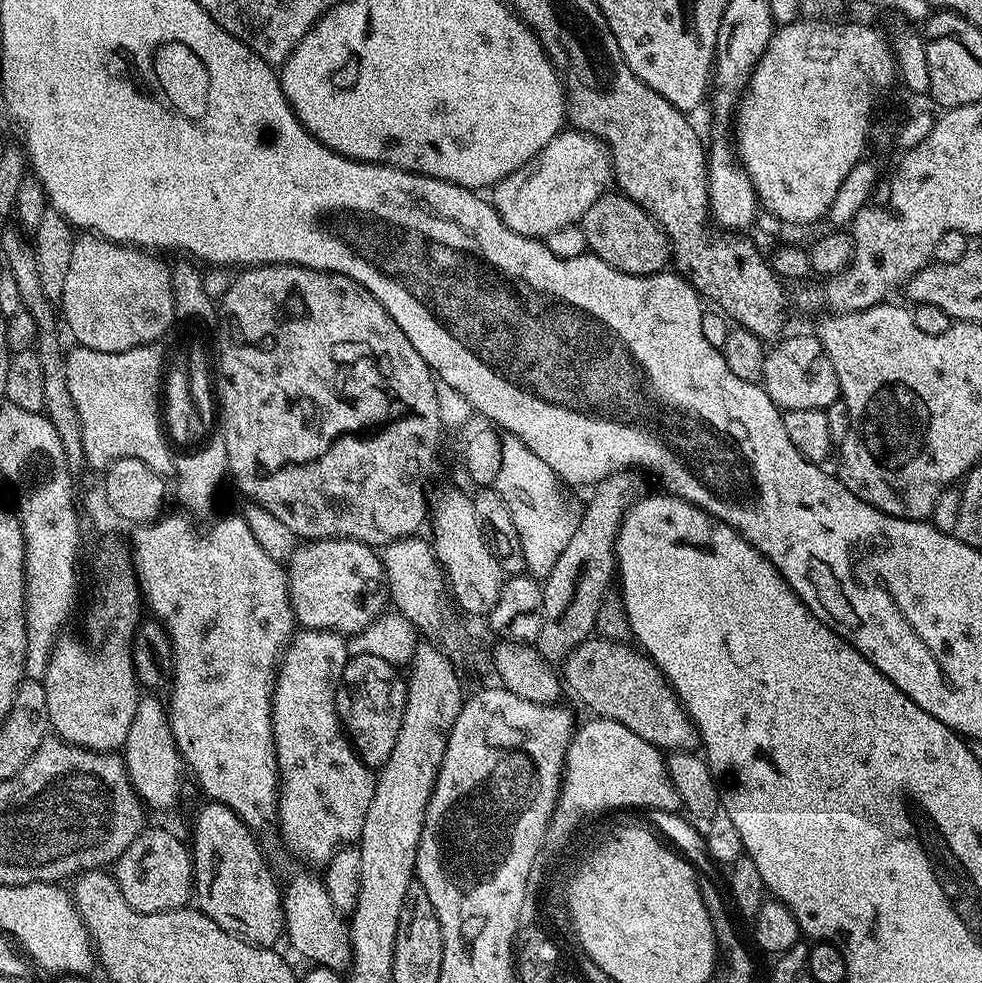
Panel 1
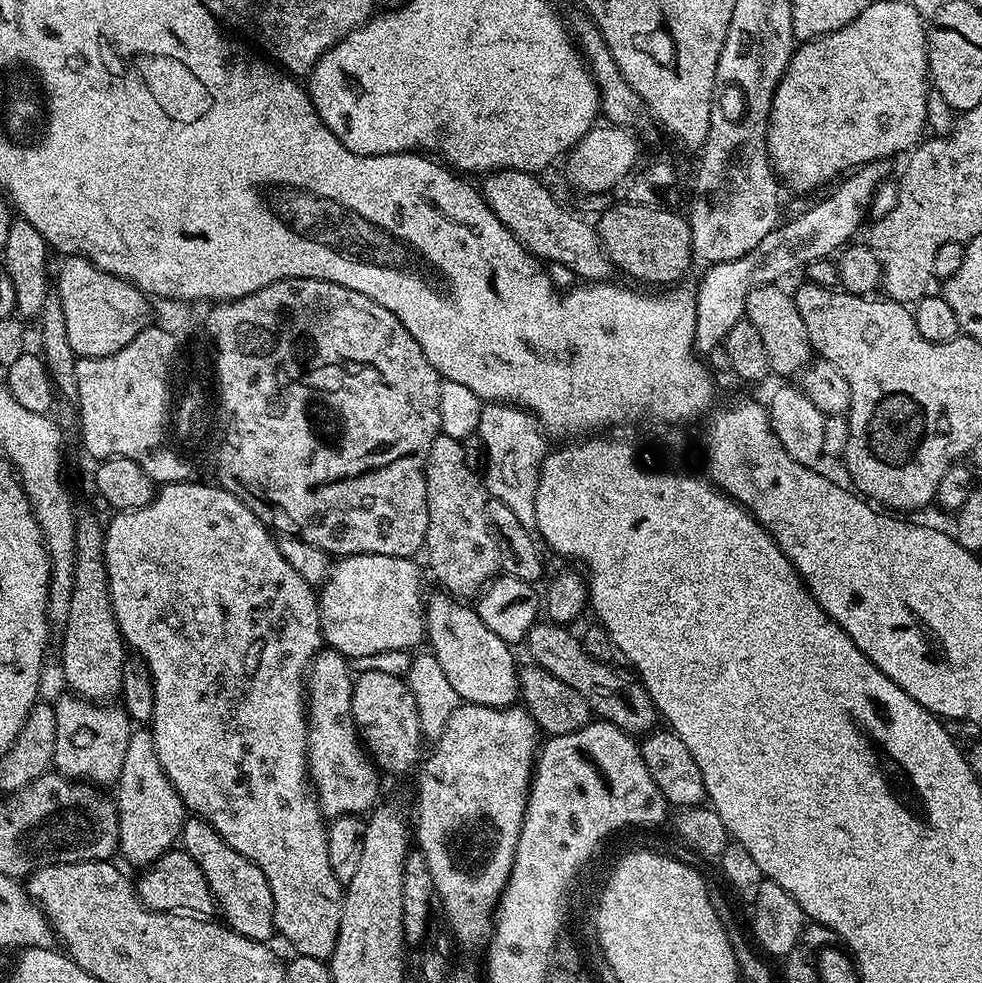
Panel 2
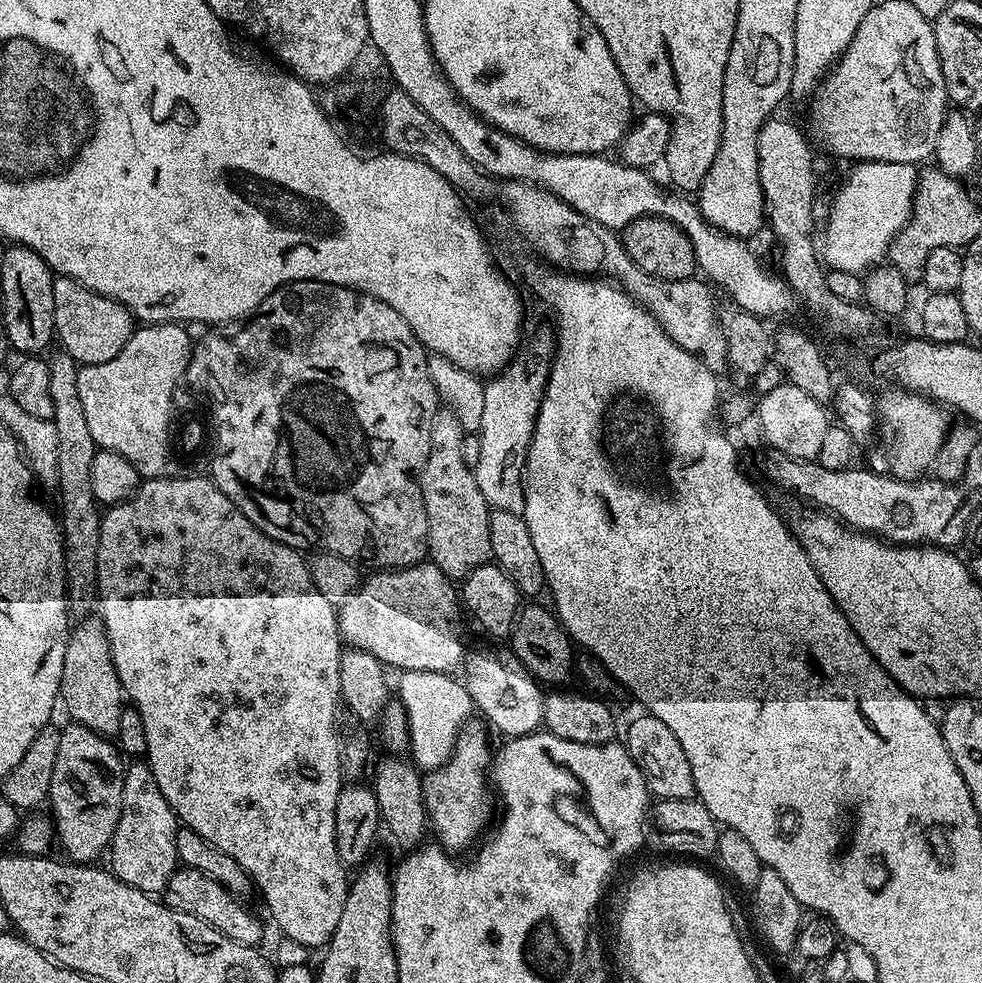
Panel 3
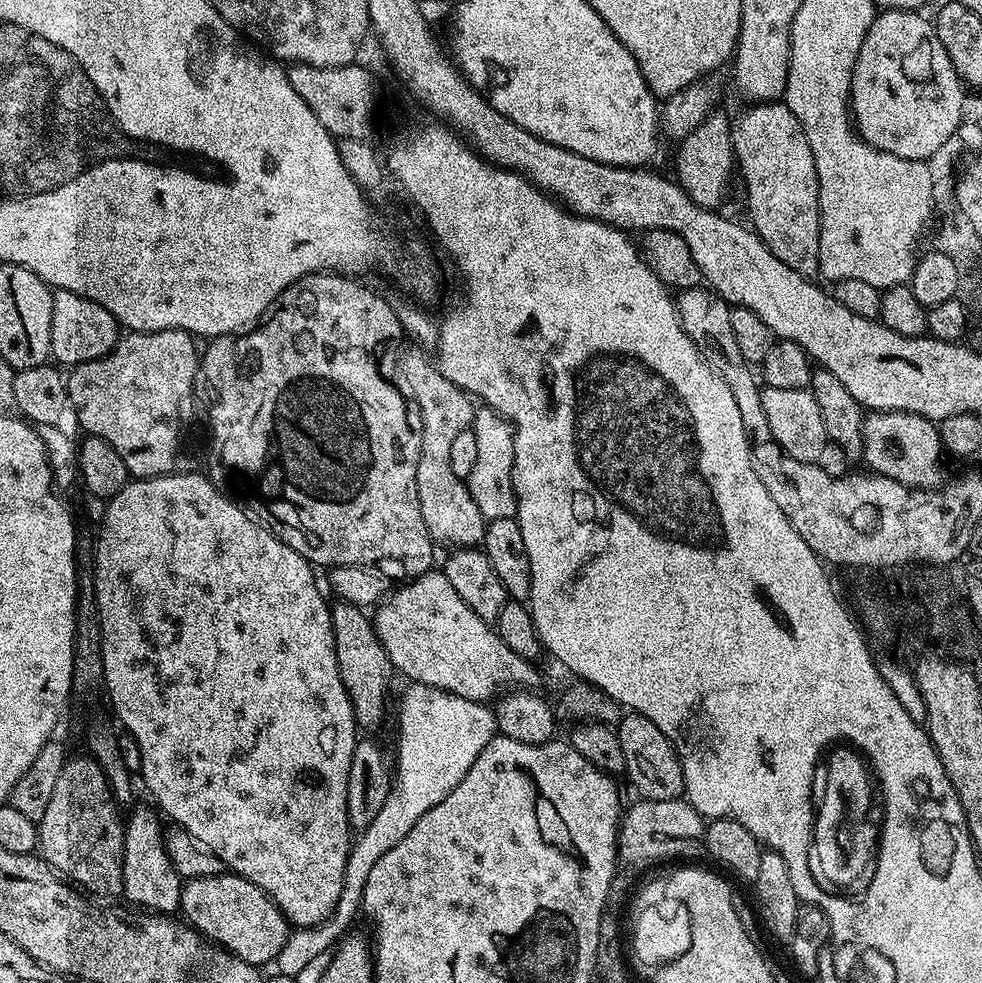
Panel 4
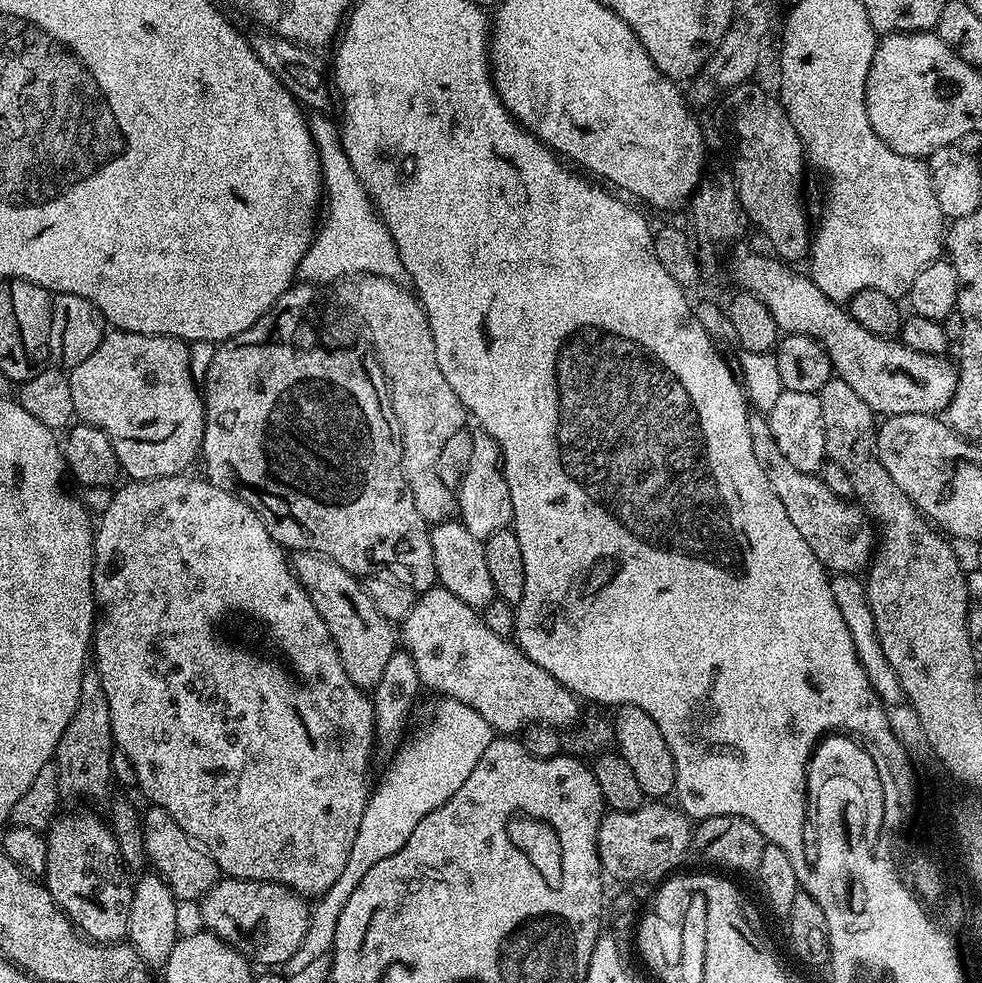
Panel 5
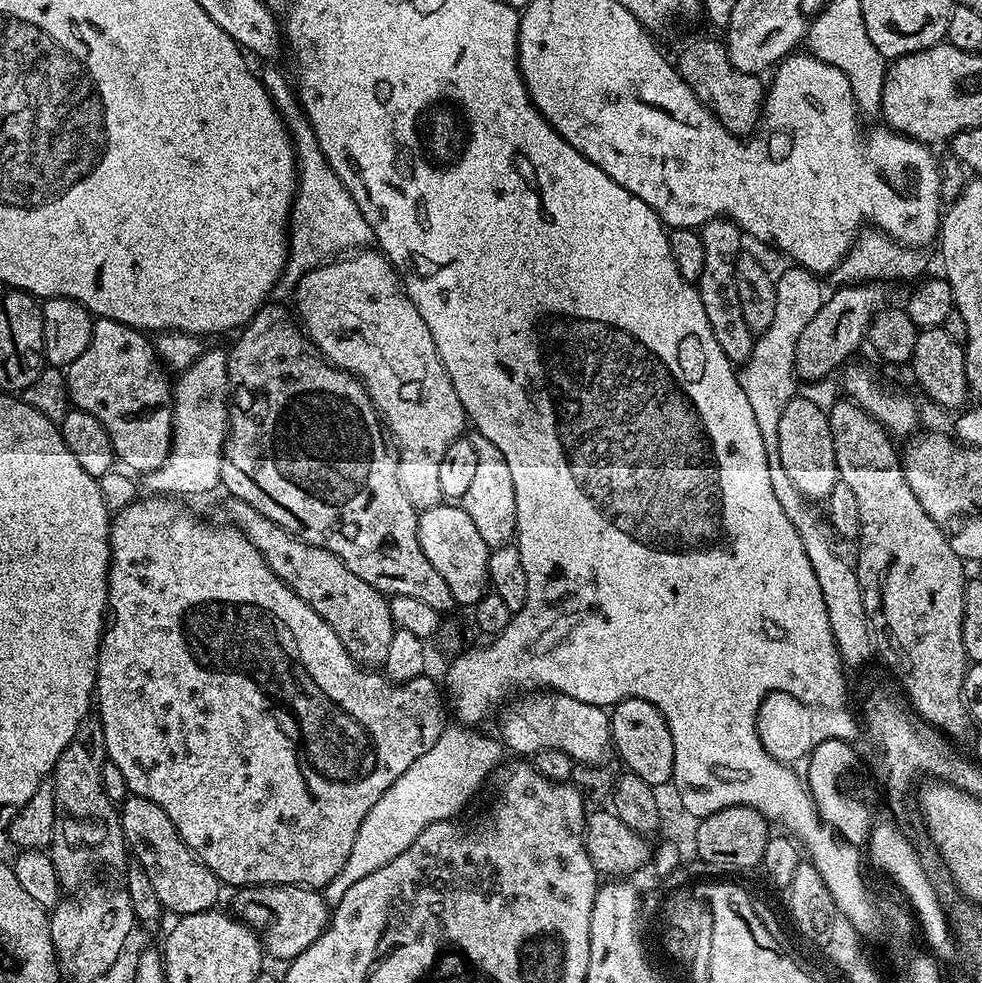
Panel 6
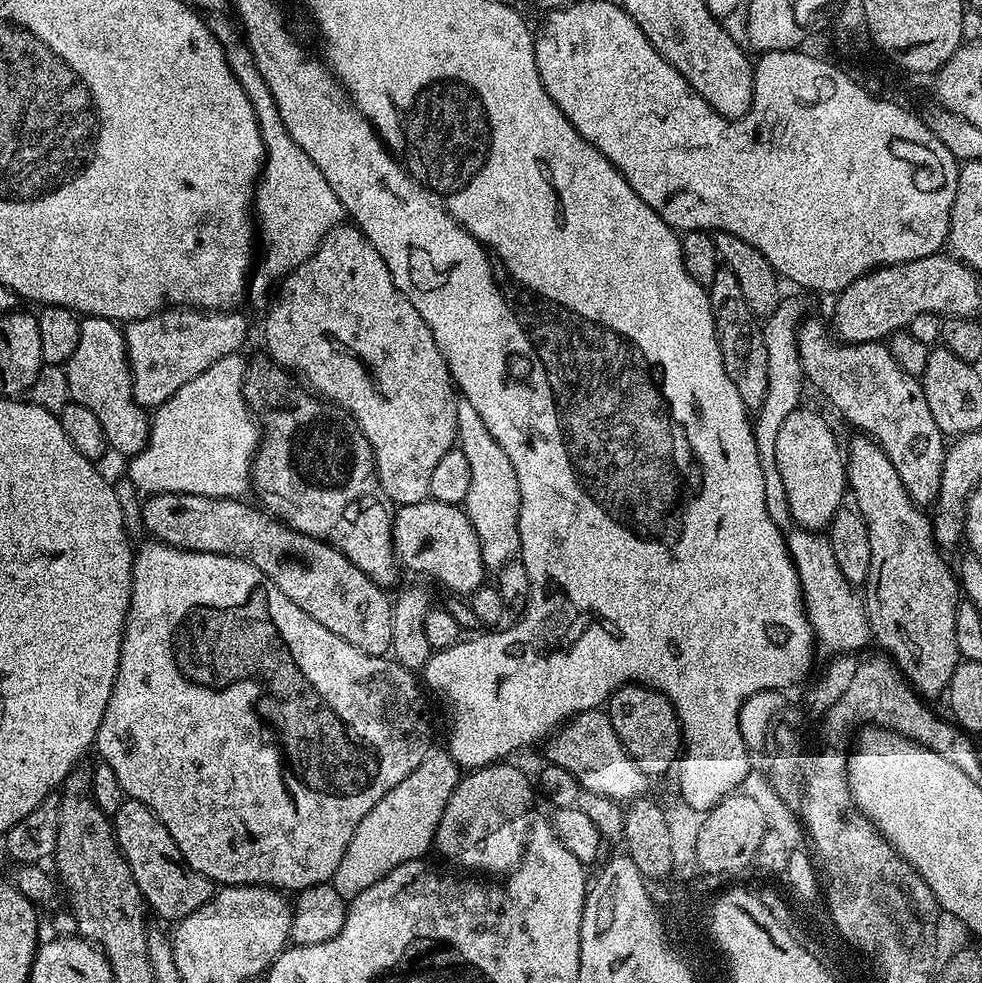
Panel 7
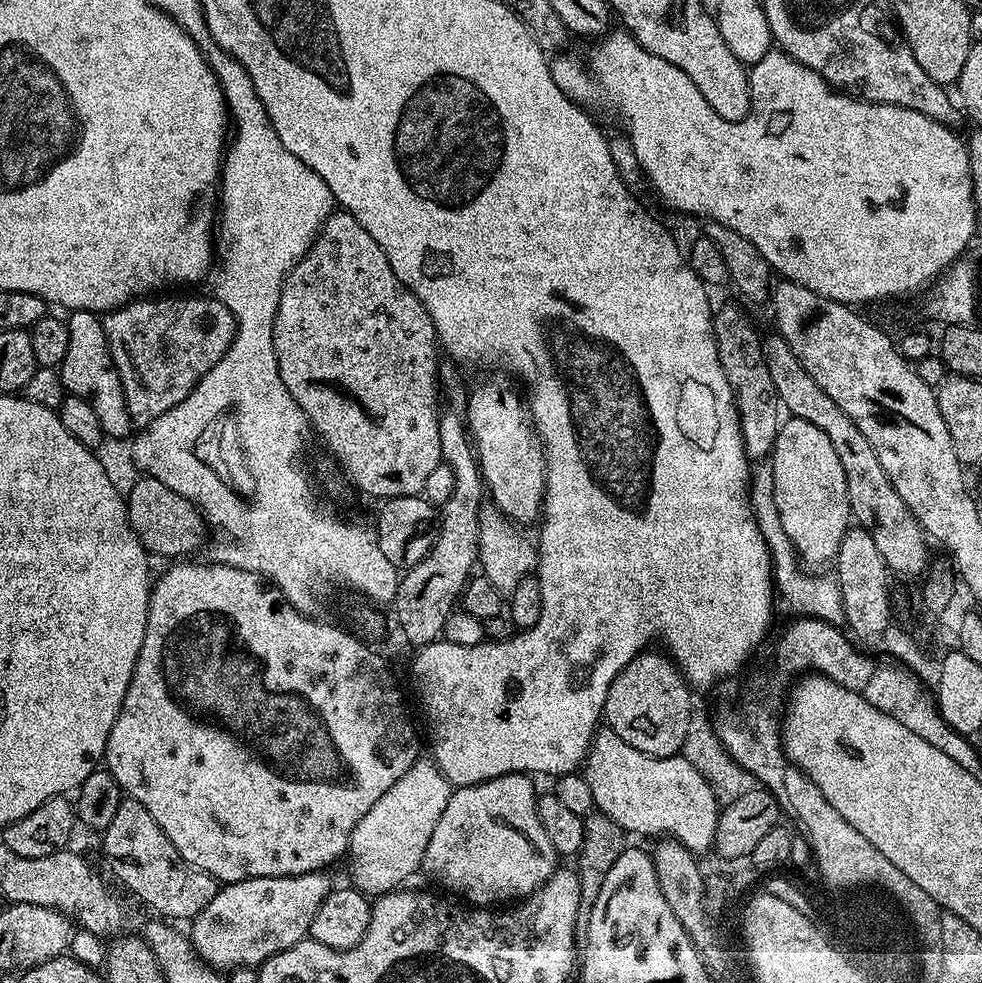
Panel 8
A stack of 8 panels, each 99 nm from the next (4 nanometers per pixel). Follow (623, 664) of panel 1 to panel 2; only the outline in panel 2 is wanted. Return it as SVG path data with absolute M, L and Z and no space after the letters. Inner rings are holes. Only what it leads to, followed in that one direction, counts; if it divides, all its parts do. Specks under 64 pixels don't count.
M537 622L533 624L526 637L531 663L542 666L558 682L572 686L589 704L591 711L599 719L618 726L629 734L647 734L657 727L658 713L656 704L643 684L633 673L614 668L611 663L592 660L584 652L579 635L567 632L569 629L560 623Z

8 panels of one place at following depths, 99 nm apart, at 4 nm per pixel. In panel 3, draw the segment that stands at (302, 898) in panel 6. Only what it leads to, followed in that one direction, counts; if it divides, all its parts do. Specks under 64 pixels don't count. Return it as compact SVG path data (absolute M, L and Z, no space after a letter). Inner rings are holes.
M177 867L163 890L162 900L168 907L182 914L190 914L202 922L212 924L214 930L226 934L226 938L234 938L234 942L256 946L264 936L263 922L244 905L245 901L197 868Z

